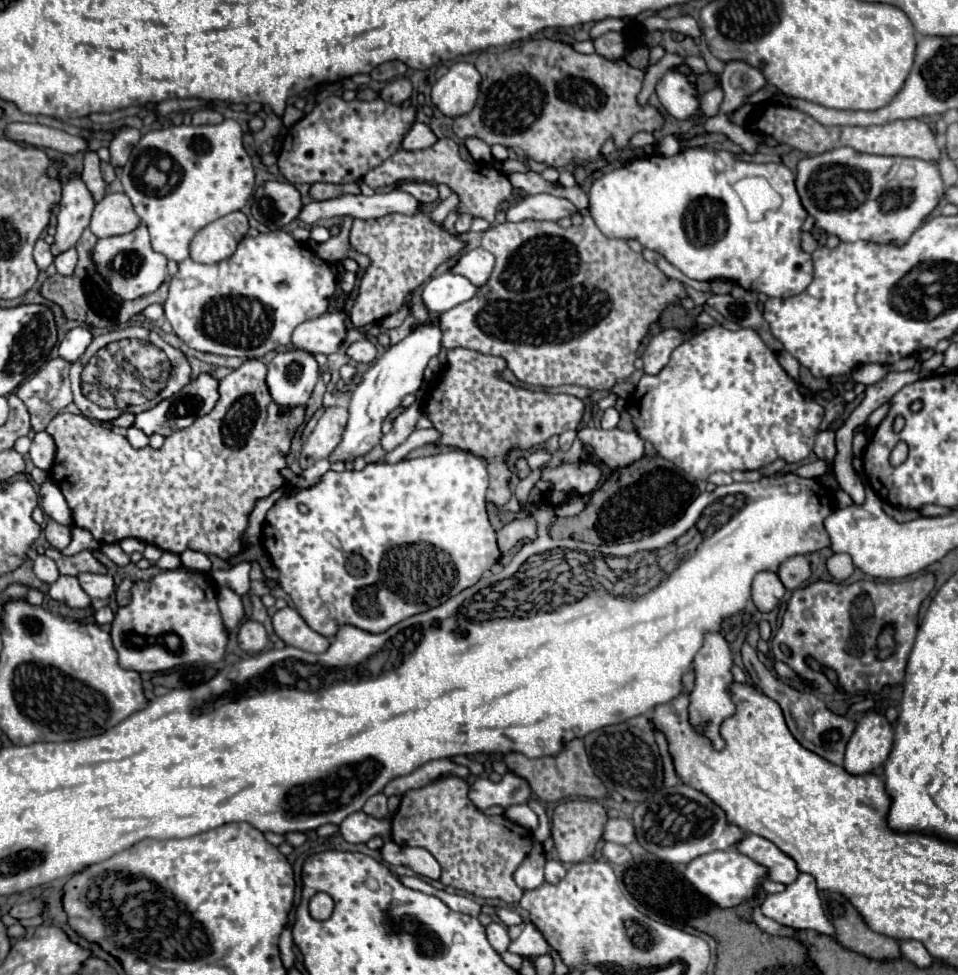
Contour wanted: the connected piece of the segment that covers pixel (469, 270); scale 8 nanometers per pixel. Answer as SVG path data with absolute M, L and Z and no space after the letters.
M476 248L476 250L468 250L458 260L458 264L452 268L452 272L454 274L464 274L472 282L476 282L476 286L484 286L490 278L492 268L494 268L492 254L486 252L484 248Z

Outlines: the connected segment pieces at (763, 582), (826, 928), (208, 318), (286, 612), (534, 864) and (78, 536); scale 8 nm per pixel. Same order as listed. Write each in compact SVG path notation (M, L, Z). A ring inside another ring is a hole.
M762 570L754 576L752 582L752 600L758 606L758 610L762 612L770 612L772 608L776 608L776 604L780 602L780 598L784 596L784 586L778 578L778 574L770 572L770 570Z
M800 874L796 878L796 882L792 882L792 884L786 886L784 892L768 894L760 908L758 906L754 908L752 918L768 934L780 934L780 936L790 936L792 938L794 936L794 930L792 928L796 928L796 930L808 930L810 928L810 930L816 930L820 934L832 936L832 924L828 922L828 918L824 918L820 896L818 896L818 888L816 888L816 880L810 874ZM760 908L762 908L762 912L760 912ZM786 926L790 926L790 928L786 928Z
M274 230L268 234L258 234L256 238L246 236L228 260L210 266L198 264L192 258L180 262L178 274L170 280L164 312L174 328L174 334L190 348L248 360L262 358L270 350L288 346L292 332L300 322L316 318L316 314L324 314L324 310L328 310L328 300L332 298L334 288L334 272L324 260L298 244L288 232Z
M294 608L278 610L272 618L272 624L274 624L274 632L288 646L296 646L296 648L308 650L308 652L324 652L330 646L330 640L320 636L318 632L314 632Z
M534 838L534 846L532 846L530 854L514 872L514 882L522 890L534 890L536 886L540 886L544 882L544 864L546 864L546 856L544 856L542 844Z
M76 526L76 528L72 530L72 542L70 542L68 548L62 550L62 554L64 554L64 556L74 556L74 554L78 554L78 552L82 552L82 550L96 550L96 548L100 548L100 542L96 542L96 540L92 538L92 534L88 534L88 530Z

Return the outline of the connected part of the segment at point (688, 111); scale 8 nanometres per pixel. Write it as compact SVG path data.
M666 72L658 84L656 84L656 94L662 102L662 106L674 116L674 118L690 118L700 114L700 102L698 102L698 92L694 84L688 82L688 78L680 72Z

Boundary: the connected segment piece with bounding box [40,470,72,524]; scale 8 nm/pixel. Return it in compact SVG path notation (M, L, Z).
M50 470L46 472L46 480L40 484L40 506L44 514L48 514L56 522L72 522L72 512L66 504L64 494L56 486L56 482L50 478Z

